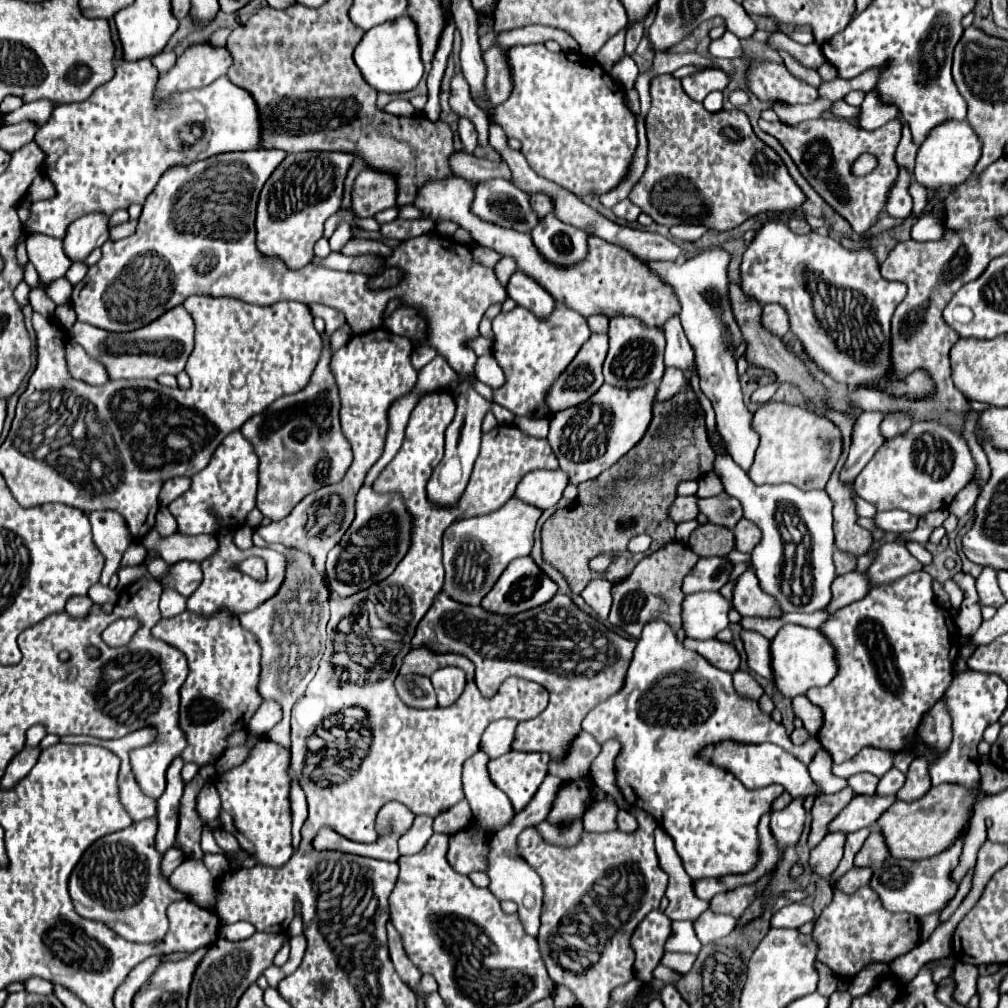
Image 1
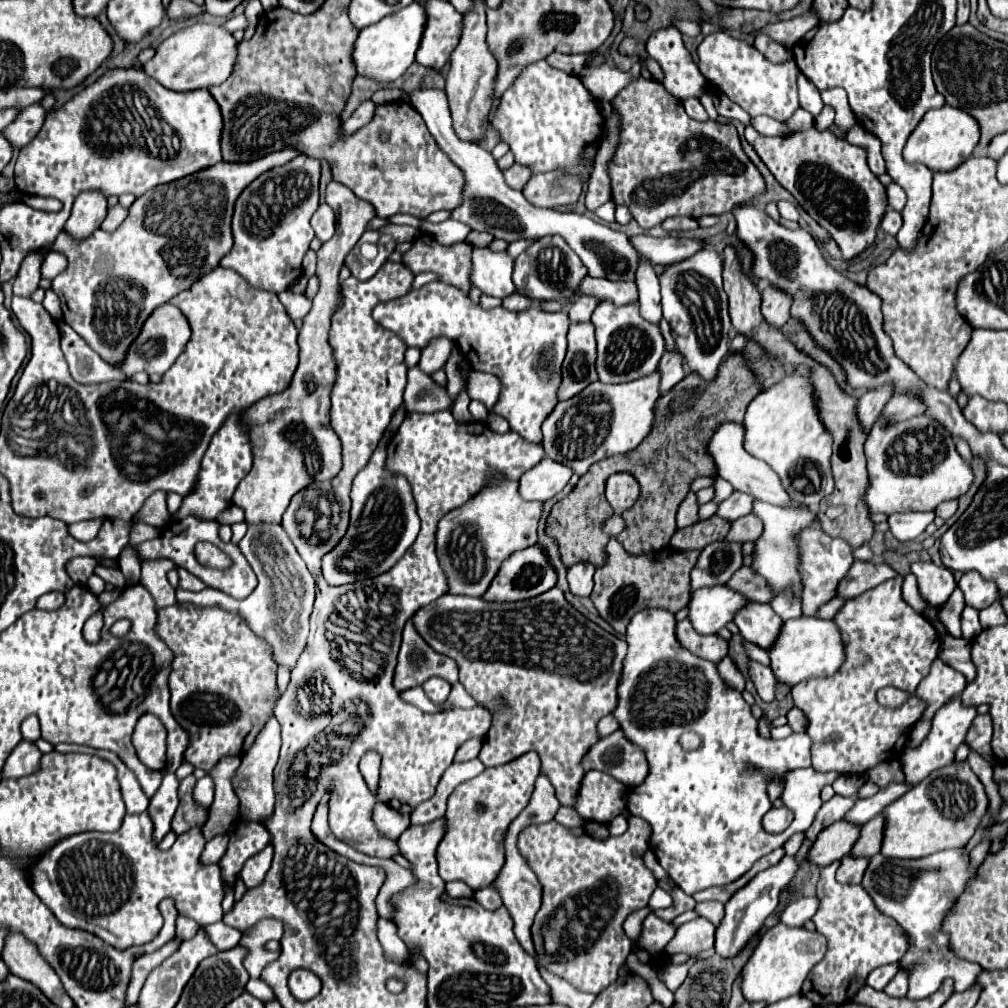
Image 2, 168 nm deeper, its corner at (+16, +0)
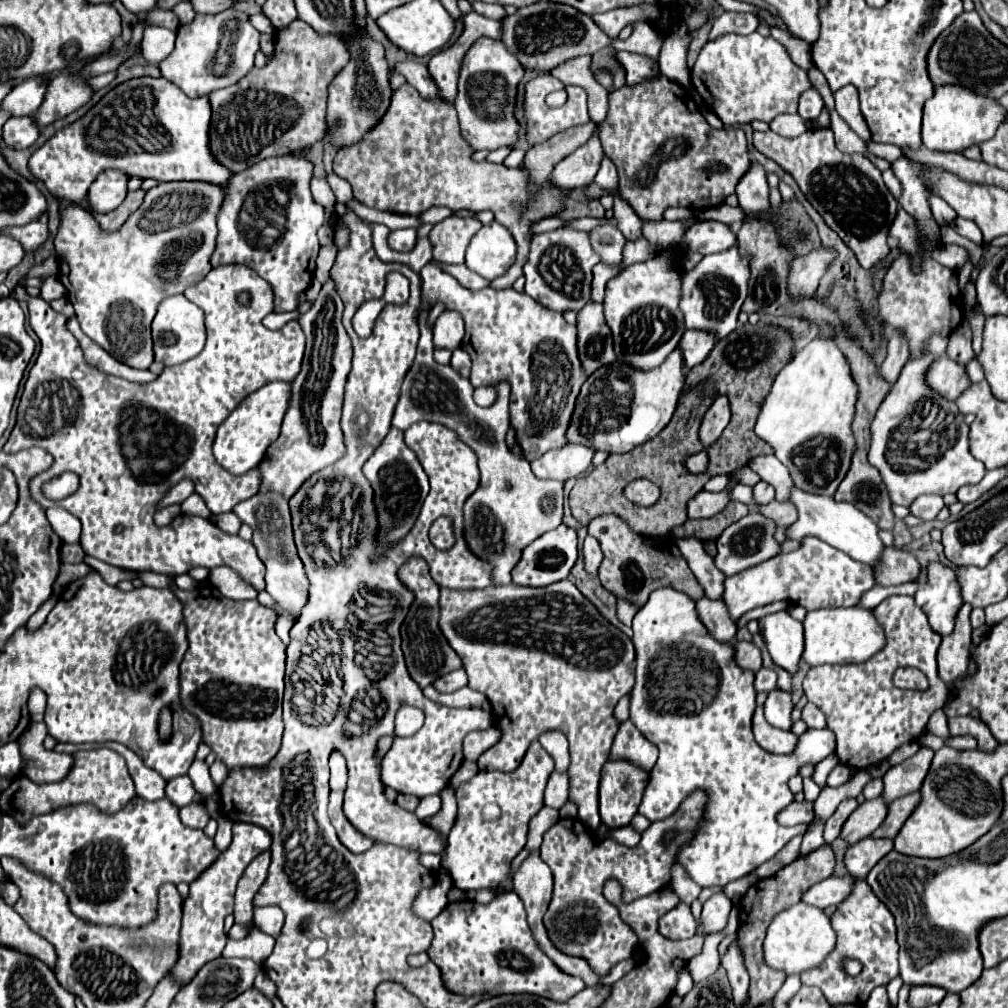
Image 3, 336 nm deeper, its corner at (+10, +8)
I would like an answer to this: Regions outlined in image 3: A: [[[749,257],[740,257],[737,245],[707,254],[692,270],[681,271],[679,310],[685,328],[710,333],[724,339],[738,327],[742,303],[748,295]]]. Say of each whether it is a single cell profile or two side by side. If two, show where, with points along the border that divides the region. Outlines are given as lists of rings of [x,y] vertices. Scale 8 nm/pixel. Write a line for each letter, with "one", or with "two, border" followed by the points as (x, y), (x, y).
A: one

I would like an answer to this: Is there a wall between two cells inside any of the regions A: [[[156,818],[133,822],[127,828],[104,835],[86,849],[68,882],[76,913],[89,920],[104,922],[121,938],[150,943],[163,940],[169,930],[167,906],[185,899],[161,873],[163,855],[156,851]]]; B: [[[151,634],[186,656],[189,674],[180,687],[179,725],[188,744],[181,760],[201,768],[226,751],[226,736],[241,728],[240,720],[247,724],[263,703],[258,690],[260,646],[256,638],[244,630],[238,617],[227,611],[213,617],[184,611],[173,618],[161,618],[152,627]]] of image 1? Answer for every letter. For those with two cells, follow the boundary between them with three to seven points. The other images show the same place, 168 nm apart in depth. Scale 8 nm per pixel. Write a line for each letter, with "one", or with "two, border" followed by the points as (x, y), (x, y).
A: one
B: one

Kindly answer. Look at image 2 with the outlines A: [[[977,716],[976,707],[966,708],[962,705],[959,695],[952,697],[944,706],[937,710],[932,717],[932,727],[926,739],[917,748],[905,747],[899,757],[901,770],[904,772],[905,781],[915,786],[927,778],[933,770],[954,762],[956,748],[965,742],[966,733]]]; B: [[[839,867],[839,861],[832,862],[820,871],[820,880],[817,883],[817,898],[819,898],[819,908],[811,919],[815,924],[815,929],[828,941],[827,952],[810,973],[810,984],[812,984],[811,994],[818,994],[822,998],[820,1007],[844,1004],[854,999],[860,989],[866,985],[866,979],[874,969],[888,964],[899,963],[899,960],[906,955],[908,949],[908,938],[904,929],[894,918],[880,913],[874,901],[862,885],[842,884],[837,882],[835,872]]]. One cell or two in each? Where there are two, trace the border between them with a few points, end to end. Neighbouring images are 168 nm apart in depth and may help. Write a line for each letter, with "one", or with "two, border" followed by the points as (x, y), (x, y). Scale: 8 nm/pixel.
A: one
B: one

